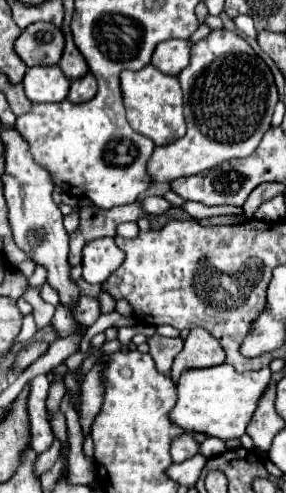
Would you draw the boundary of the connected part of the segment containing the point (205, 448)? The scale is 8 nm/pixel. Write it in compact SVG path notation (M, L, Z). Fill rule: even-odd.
M208 437L200 445L200 454L206 458L214 457L220 453L224 453L226 450L225 442L216 437Z

